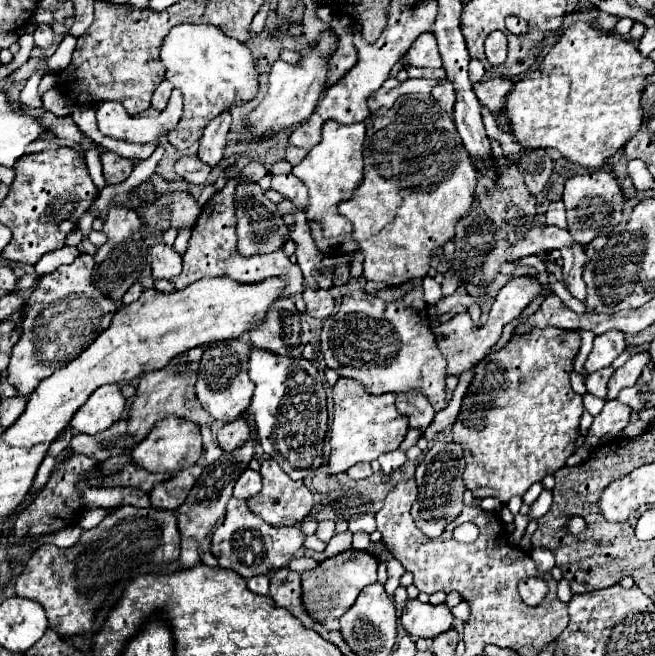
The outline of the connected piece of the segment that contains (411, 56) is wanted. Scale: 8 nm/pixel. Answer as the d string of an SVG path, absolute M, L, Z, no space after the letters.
M423 32L417 36L415 44L405 54L407 66L425 66L425 68L439 68L439 50L435 46L435 36L431 32Z

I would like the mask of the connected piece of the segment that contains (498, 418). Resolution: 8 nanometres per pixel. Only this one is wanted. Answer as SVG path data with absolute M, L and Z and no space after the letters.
M555 326L531 328L525 334L511 334L509 342L499 352L489 352L479 364L475 364L475 376L463 398L461 412L451 428L453 442L461 444L467 462L463 482L475 498L497 496L503 504L507 504L509 498L523 496L529 486L537 480L543 480L547 472L563 468L565 460L575 452L583 398L573 392L569 374L573 370L573 358L577 356L579 346L581 338L575 330Z

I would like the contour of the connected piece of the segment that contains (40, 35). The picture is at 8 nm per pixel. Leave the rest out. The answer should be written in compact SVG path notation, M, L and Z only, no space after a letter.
M39 24L35 28L33 36L35 36L35 46L39 46L39 48L49 48L55 42L55 34L49 24Z

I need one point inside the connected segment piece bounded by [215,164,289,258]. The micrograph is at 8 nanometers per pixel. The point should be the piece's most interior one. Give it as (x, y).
(260, 230)

